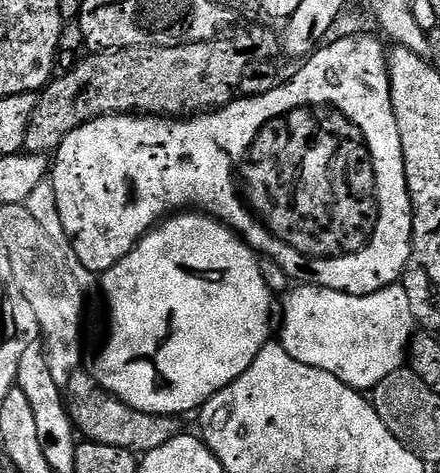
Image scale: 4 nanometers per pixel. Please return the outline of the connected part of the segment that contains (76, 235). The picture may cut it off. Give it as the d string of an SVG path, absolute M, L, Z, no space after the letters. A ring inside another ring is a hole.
M364 32L341 39L328 47L320 46L300 65L303 67L292 78L290 75L282 86L273 88L273 92L265 92L252 98L239 96L225 106L190 116L156 116L138 112L107 114L104 118L95 118L92 122L81 124L76 130L69 132L58 150L54 151L49 181L57 196L57 212L61 212L61 224L67 233L69 250L75 253L76 260L85 269L92 270L96 276L102 275L113 269L168 212L183 212L194 208L225 223L256 255L285 268L285 272L296 283L324 286L346 294L372 294L386 286L396 285L402 279L403 269L411 255L413 215L405 180L401 132L397 132L397 116L393 112L391 99L391 81L387 75L388 51L385 46L383 50L382 44L369 35L370 33Z

